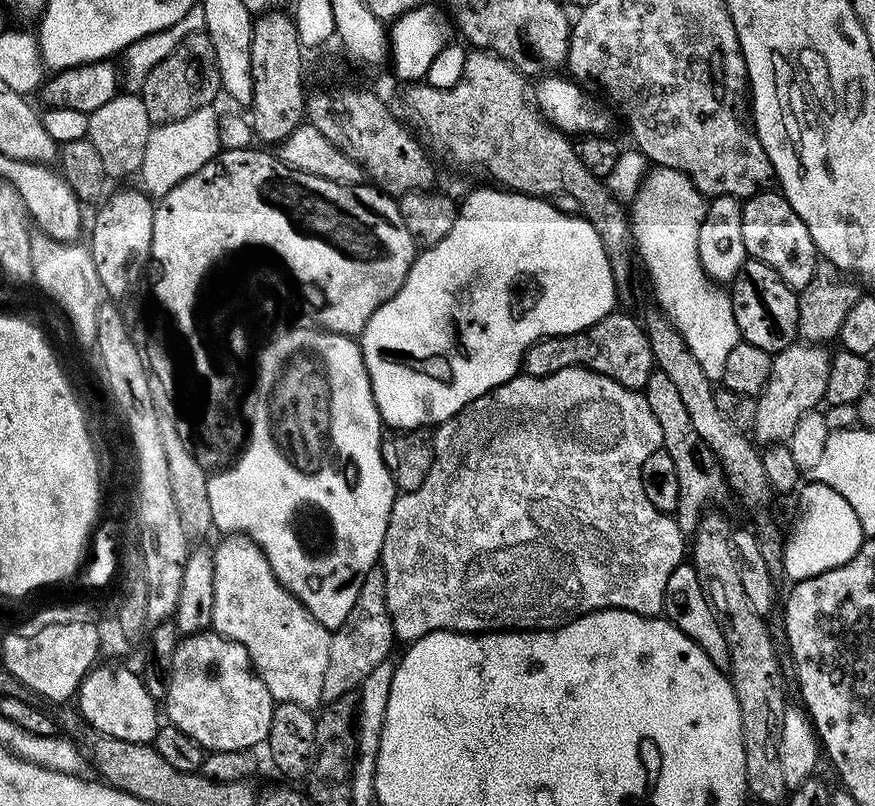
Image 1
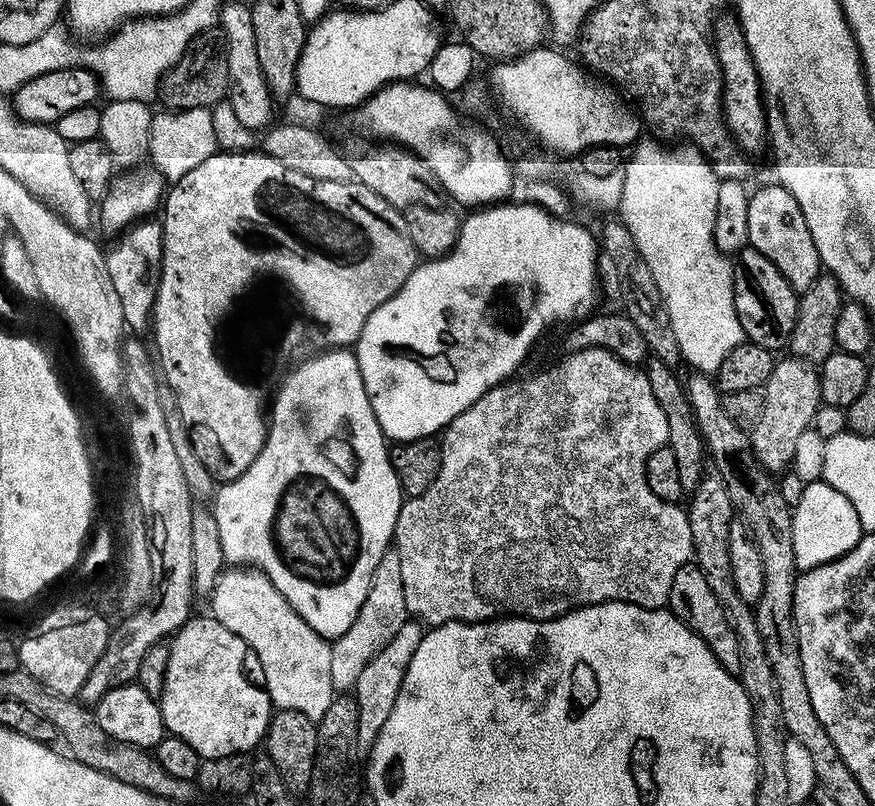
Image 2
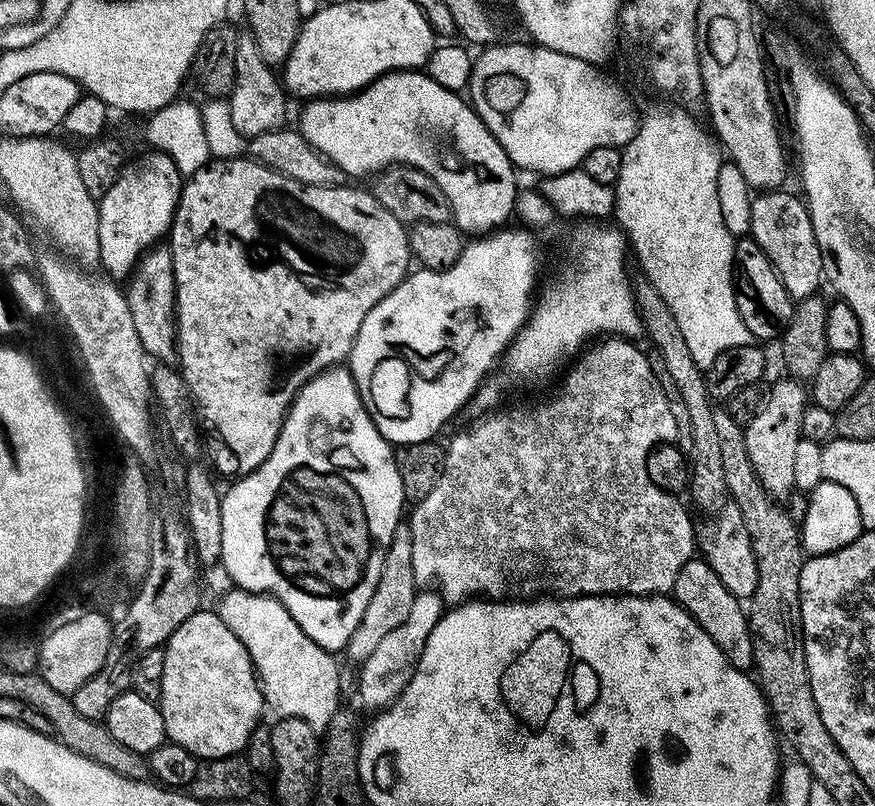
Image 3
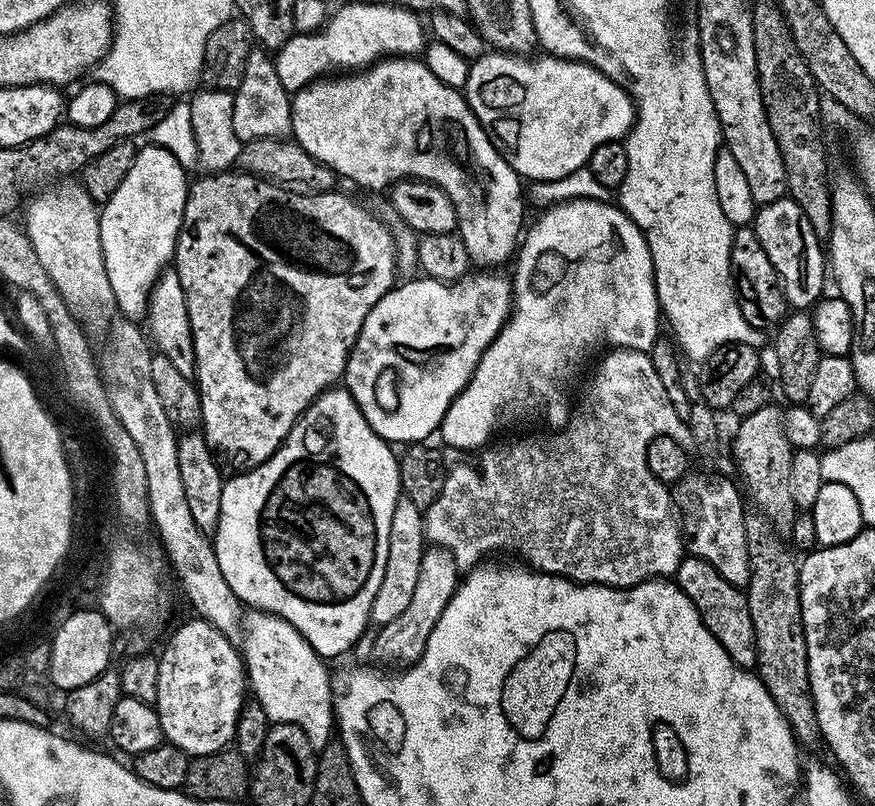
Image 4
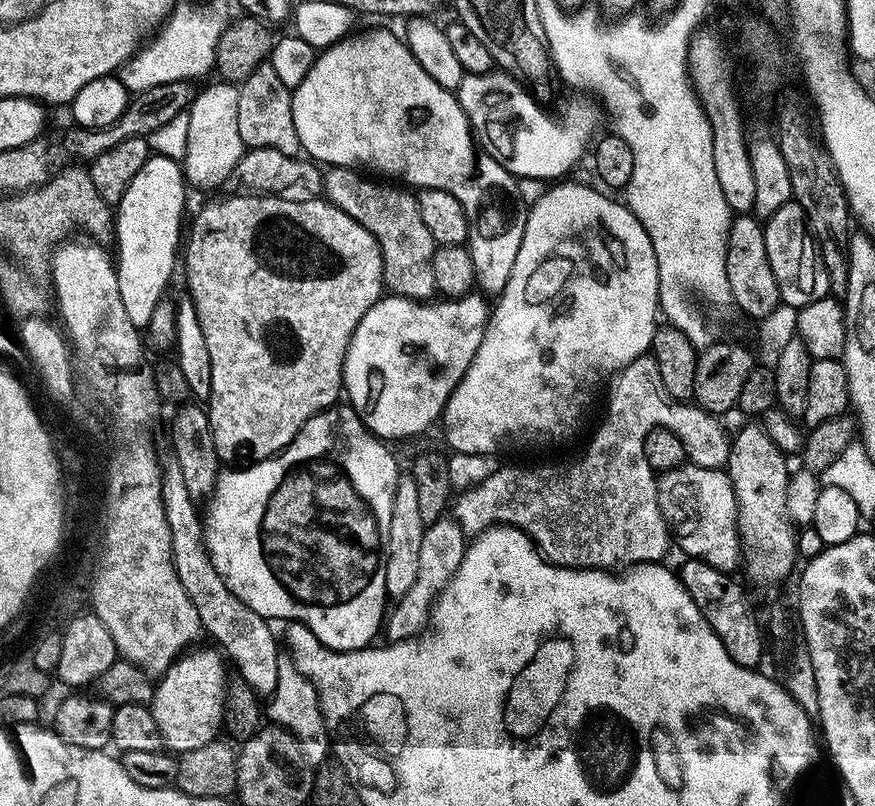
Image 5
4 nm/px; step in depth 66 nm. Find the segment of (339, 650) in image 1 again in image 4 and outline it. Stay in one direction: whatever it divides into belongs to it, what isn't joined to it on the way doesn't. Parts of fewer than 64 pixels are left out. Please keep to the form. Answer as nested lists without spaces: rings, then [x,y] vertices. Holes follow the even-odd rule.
[[[405,495],[396,502],[394,514],[390,517],[390,546],[386,546],[386,574],[382,574],[382,586],[378,586],[378,594],[374,598],[374,606],[370,606],[370,621],[381,626],[393,622],[402,614],[413,597],[414,586],[417,585],[418,574],[422,568],[422,558],[426,549],[424,539],[424,512]]]

